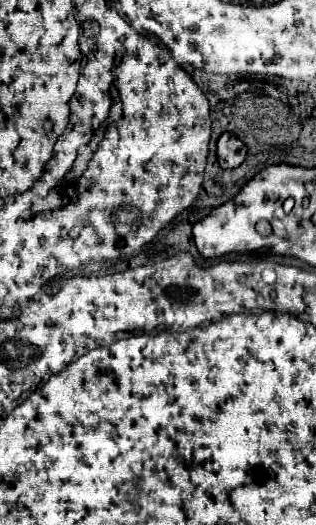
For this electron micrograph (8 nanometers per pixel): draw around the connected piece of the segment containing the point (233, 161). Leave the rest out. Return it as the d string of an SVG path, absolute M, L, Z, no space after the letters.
M223 133L217 141L217 161L223 169L235 169L239 167L247 157L247 147L245 143L233 135L233 133Z

